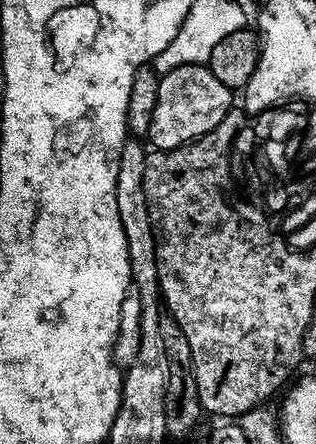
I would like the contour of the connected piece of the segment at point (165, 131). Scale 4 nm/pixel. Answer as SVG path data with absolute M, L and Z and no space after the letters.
M189 64L165 73L158 81L156 110L148 137L155 149L178 148L191 140L207 136L221 120L232 111L231 88L224 86L205 64Z

